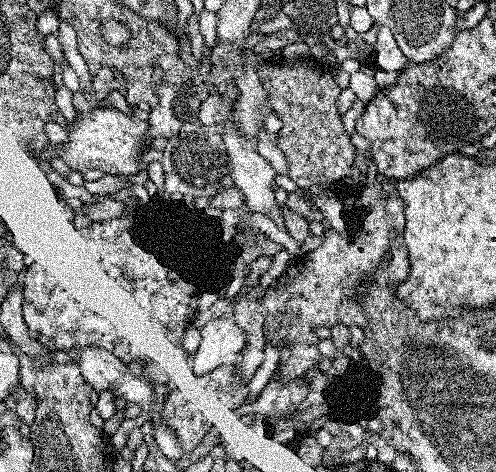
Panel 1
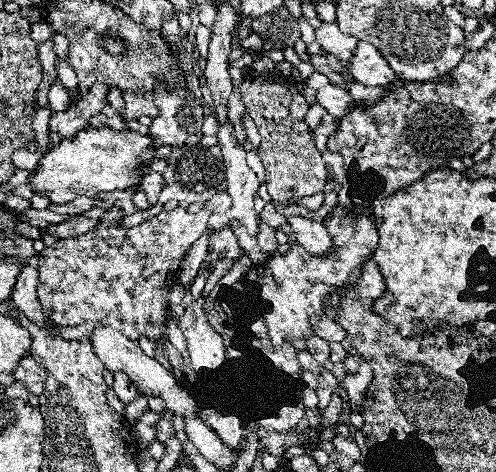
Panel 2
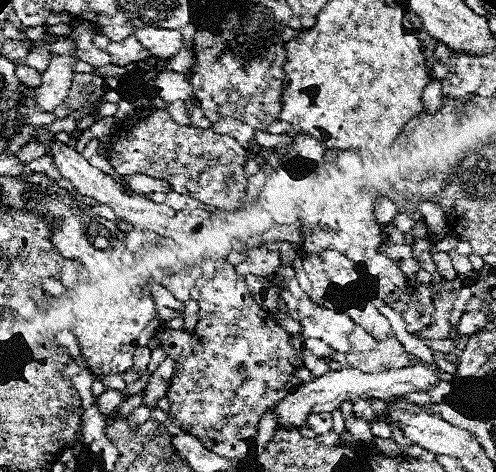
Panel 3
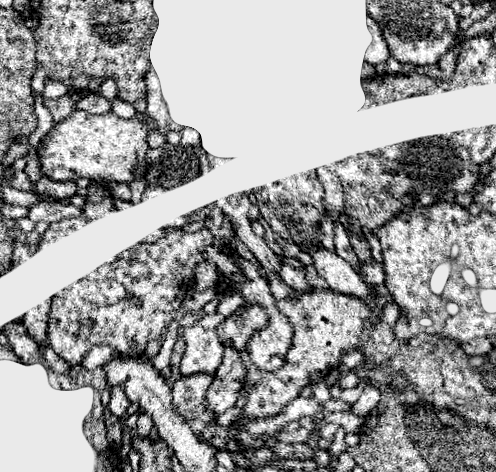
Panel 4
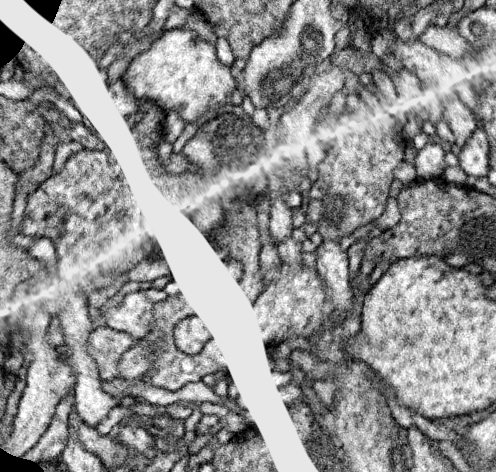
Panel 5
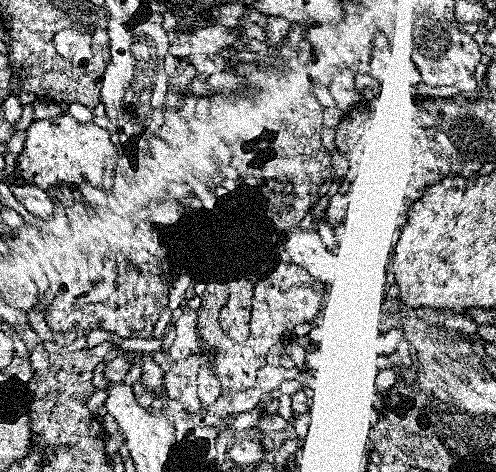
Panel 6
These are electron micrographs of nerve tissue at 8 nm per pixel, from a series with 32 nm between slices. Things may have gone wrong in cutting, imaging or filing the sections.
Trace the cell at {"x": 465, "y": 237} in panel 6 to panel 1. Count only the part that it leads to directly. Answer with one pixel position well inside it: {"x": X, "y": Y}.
{"x": 470, "y": 233}

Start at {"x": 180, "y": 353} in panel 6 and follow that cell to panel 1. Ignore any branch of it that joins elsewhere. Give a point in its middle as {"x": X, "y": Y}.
{"x": 220, "y": 347}

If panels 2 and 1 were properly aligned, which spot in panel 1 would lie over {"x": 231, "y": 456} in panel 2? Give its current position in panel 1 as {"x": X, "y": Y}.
{"x": 191, "y": 458}

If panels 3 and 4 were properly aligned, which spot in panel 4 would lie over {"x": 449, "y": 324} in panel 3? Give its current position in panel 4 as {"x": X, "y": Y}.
{"x": 266, "y": 460}

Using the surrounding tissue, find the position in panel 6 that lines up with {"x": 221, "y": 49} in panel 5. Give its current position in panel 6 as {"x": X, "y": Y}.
{"x": 77, "y": 114}

